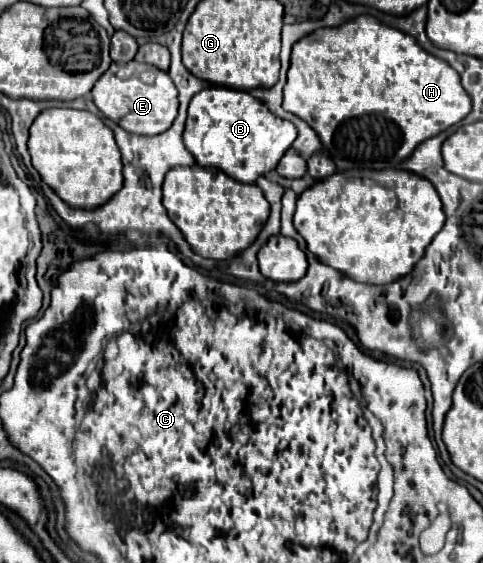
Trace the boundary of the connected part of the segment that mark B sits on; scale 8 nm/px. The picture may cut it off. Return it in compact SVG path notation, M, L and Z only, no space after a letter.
M209 86L209 88L203 88L201 92L197 92L197 96L193 96L193 100L189 102L187 124L185 124L185 132L183 132L185 148L195 156L199 166L219 168L225 174L229 174L235 180L245 182L245 184L253 184L259 176L273 170L277 166L279 158L293 144L295 138L297 138L297 128L293 122L273 114L261 100L253 98L249 92L233 90L233 88L225 88L225 86Z

